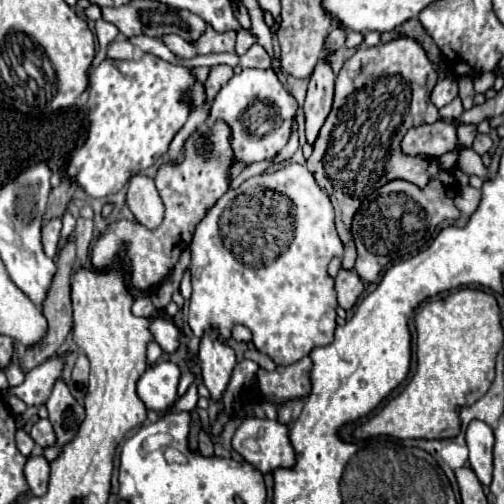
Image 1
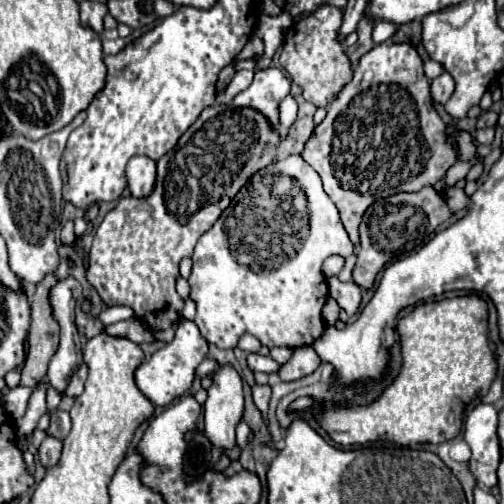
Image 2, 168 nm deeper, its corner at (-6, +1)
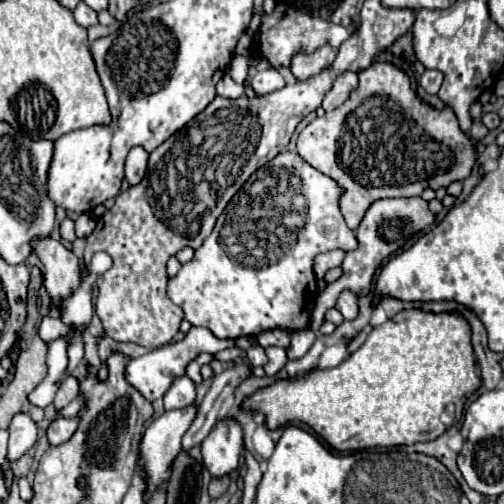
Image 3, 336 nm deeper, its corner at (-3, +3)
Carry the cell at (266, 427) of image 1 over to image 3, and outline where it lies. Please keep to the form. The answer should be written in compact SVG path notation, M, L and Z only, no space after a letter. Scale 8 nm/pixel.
M269 346L265 348L269 362L263 366L267 376L275 376L285 364L287 364L287 350L285 348L277 348L277 346Z

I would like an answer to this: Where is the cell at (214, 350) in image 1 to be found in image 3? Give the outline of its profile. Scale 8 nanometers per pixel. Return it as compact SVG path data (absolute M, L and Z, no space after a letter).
M219 420L217 426L211 430L211 434L201 444L203 466L209 470L209 474L213 478L223 478L223 476L231 474L233 470L237 470L241 454L243 454L243 432L235 420Z

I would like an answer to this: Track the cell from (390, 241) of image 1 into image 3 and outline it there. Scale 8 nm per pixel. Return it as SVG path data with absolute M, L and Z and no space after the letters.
M415 196L415 198L389 198L389 200L377 200L377 202L373 202L369 206L369 210L367 210L363 222L359 224L359 228L355 232L357 240L359 240L359 248L345 254L345 260L341 264L343 276L337 282L329 284L325 288L325 292L321 292L317 296L317 300L315 300L315 308L311 312L311 324L309 324L311 330L313 332L319 330L321 322L325 320L323 318L325 312L335 306L337 296L343 290L351 290L357 296L369 294L371 292L371 282L373 282L373 276L375 276L379 264L387 256L391 256L395 250L399 250L407 242L407 238L411 238L413 234L417 234L423 228L431 226L433 220L435 220L435 214L427 208L427 202L421 196Z

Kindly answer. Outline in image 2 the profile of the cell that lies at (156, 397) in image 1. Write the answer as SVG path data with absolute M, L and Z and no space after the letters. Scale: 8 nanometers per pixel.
M182 318L176 326L174 340L166 348L156 350L150 360L138 366L136 384L140 392L156 406L168 406L174 400L182 398L190 390L192 380L194 380L194 370L206 358L206 352L208 352L208 342L202 338L198 326L192 320Z

